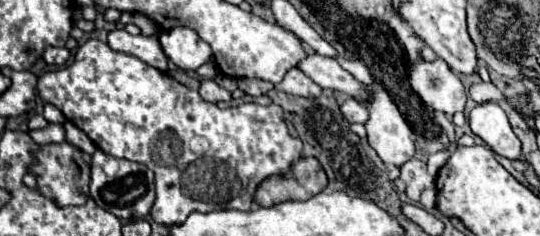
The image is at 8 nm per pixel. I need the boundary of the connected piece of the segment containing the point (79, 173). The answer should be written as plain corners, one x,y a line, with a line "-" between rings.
61,142
61,144
45,144
37,152
37,164
31,166
31,172
39,174
37,188
47,196
53,198
59,206
71,206
71,204
81,204
85,202
89,194
89,154
77,150
75,146

